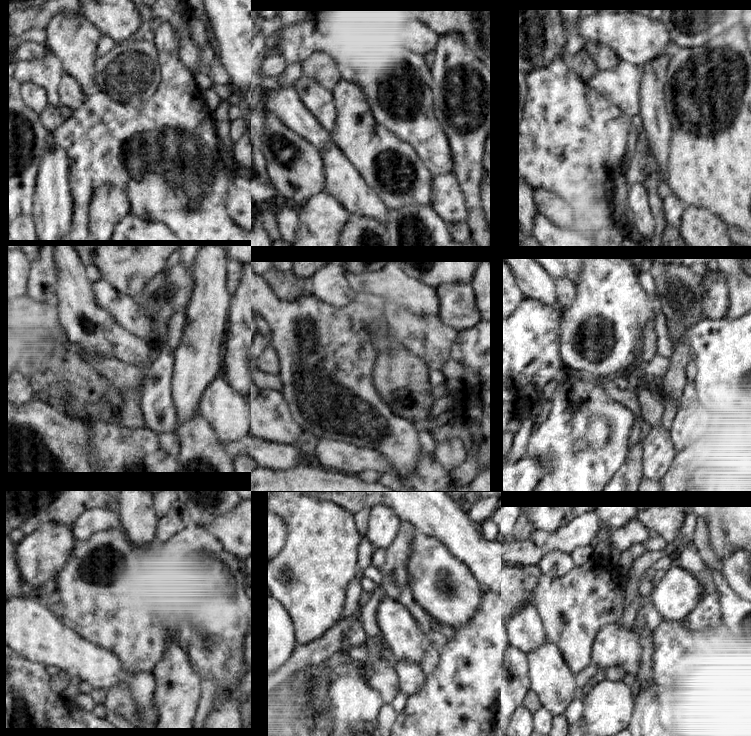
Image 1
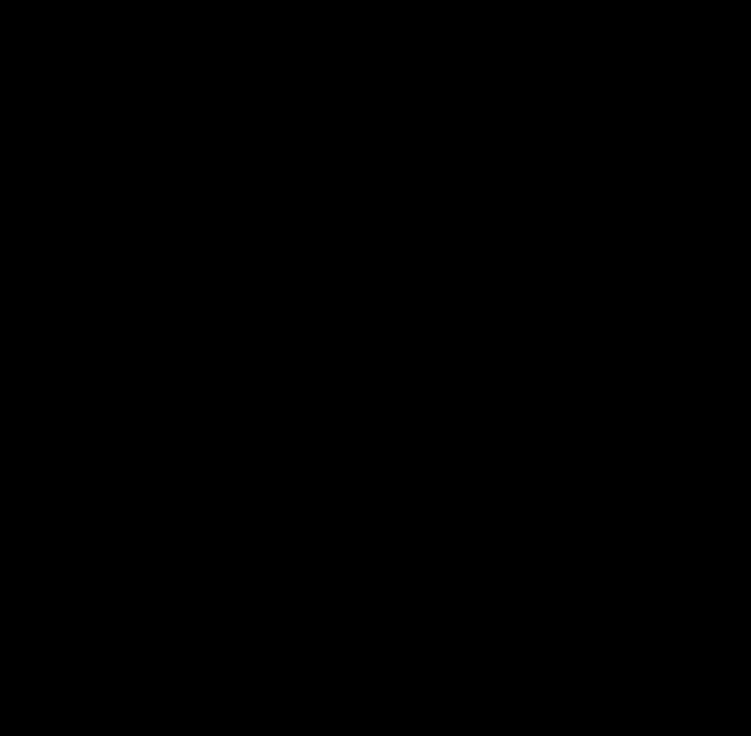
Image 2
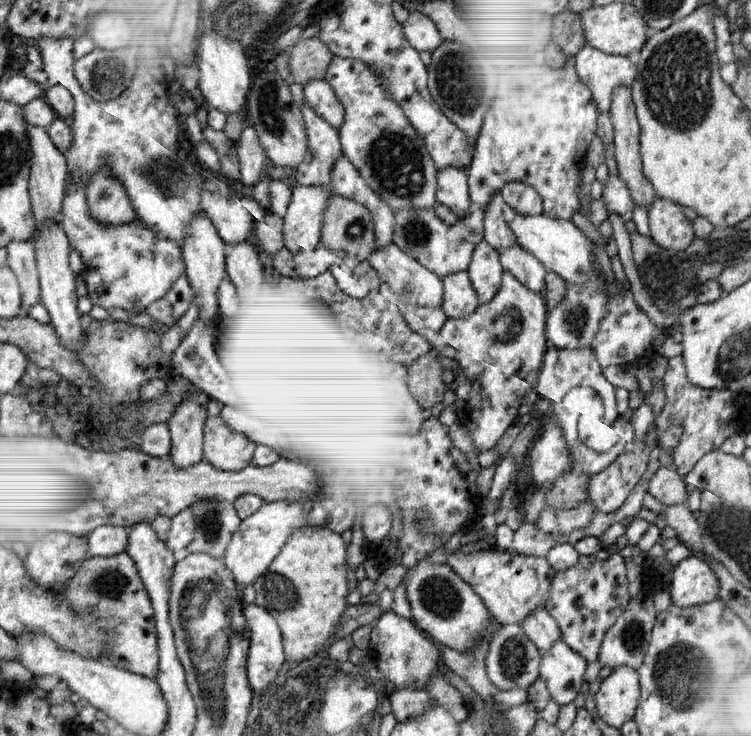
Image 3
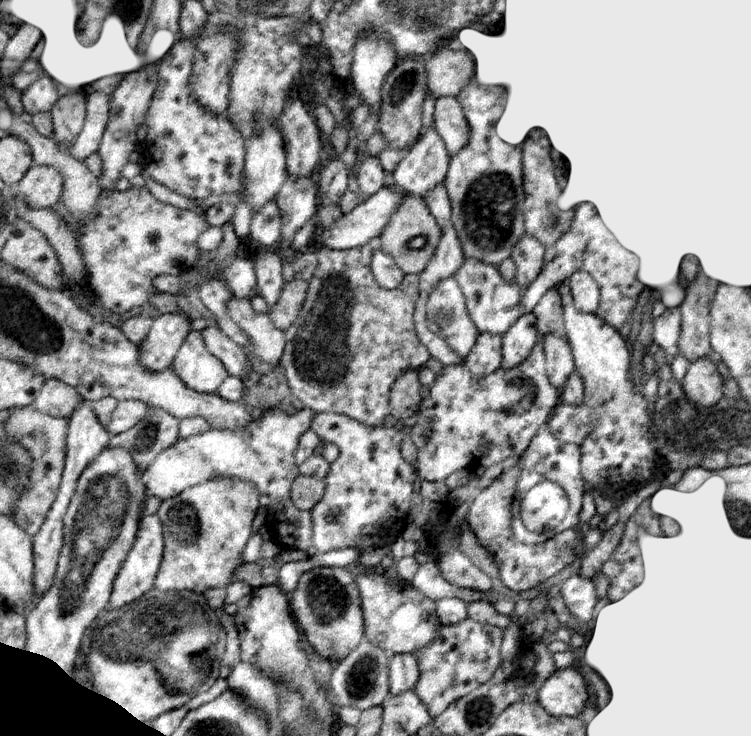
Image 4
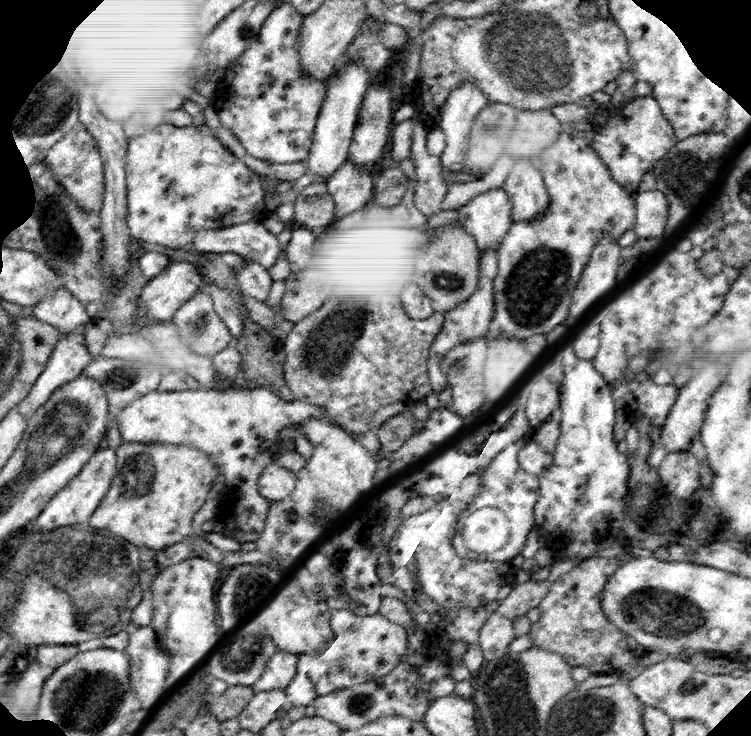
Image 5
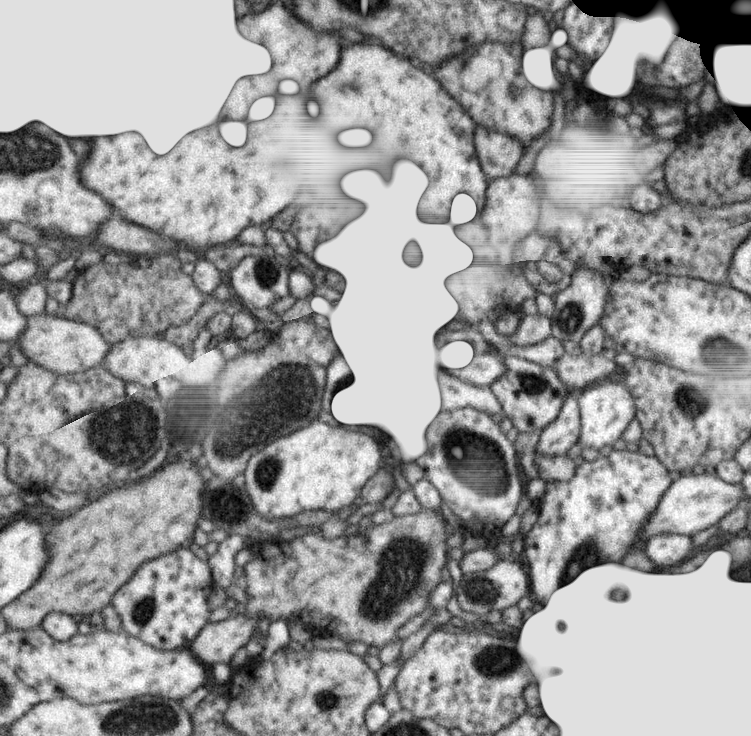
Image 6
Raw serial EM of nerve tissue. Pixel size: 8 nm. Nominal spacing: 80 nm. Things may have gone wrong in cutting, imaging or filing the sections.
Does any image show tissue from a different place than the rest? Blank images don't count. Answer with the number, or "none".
6

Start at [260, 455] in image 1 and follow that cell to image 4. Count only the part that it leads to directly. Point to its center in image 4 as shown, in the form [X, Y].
[233, 357]

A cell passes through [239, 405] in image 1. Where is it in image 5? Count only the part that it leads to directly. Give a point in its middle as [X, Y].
[201, 329]

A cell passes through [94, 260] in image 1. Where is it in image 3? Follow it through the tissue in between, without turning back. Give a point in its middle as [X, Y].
[127, 268]

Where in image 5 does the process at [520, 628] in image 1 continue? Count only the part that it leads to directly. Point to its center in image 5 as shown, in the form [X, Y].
[279, 673]

